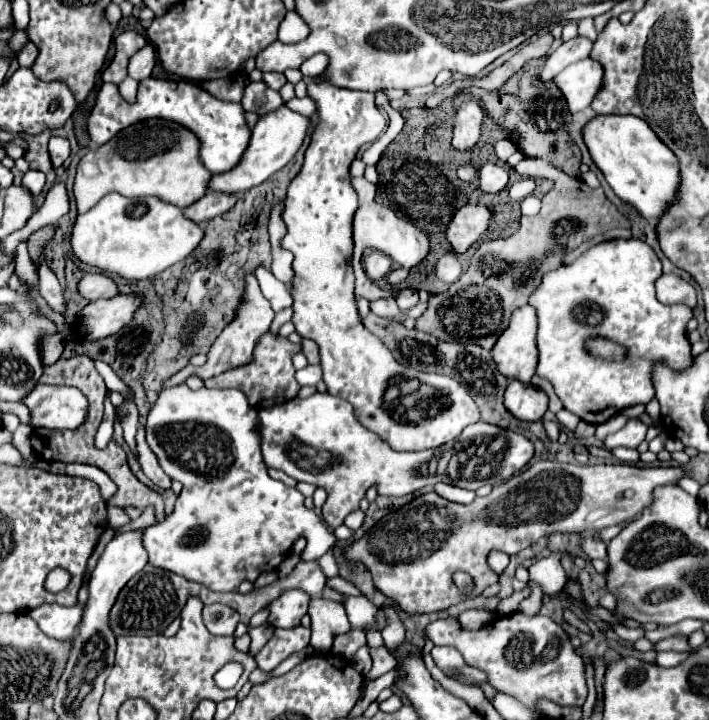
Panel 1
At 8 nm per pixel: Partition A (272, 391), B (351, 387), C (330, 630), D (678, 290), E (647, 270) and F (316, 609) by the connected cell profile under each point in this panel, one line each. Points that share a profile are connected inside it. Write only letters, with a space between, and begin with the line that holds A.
A
B
C F
D
E

